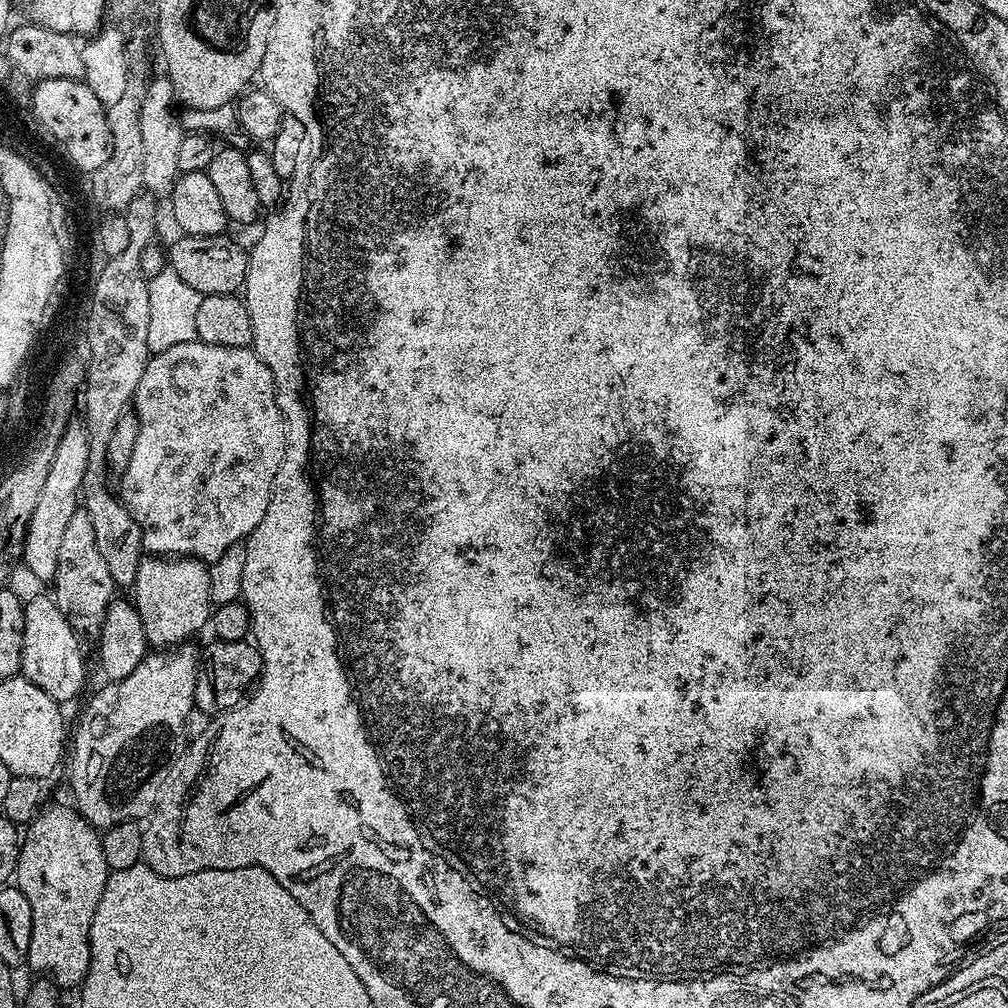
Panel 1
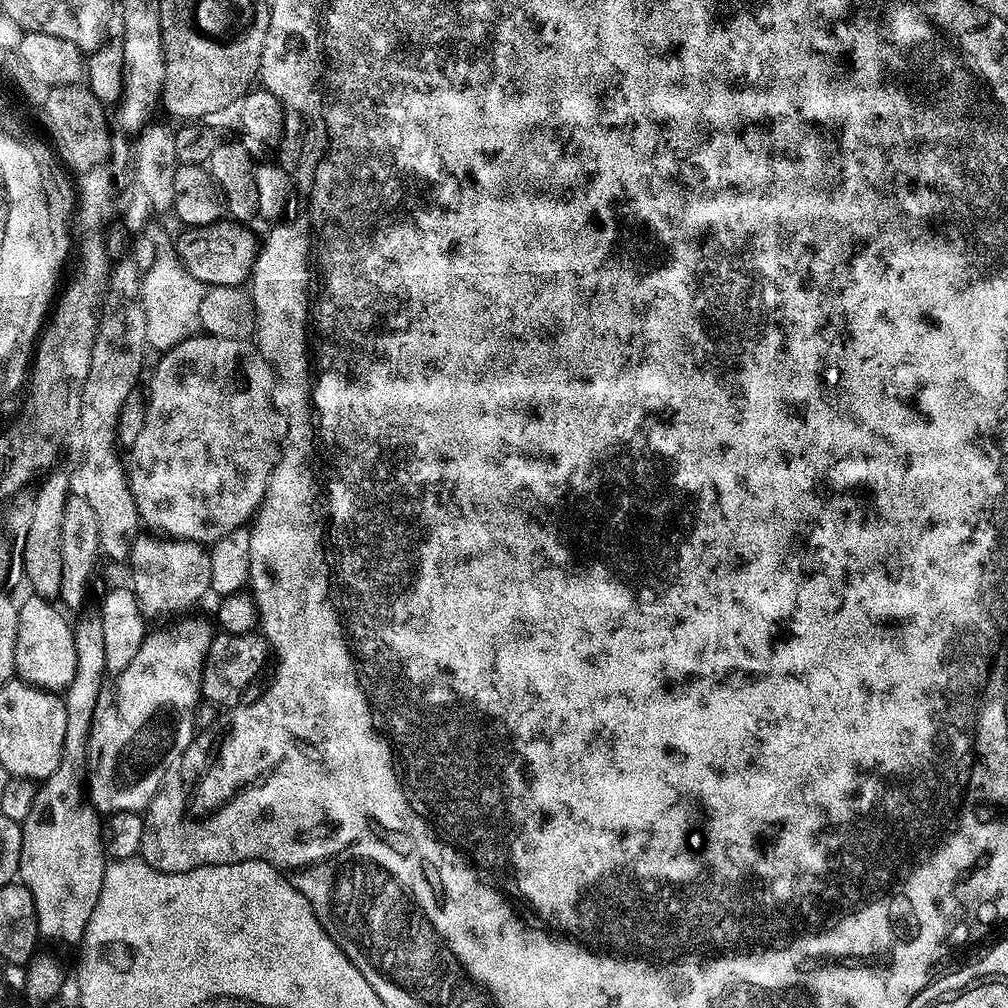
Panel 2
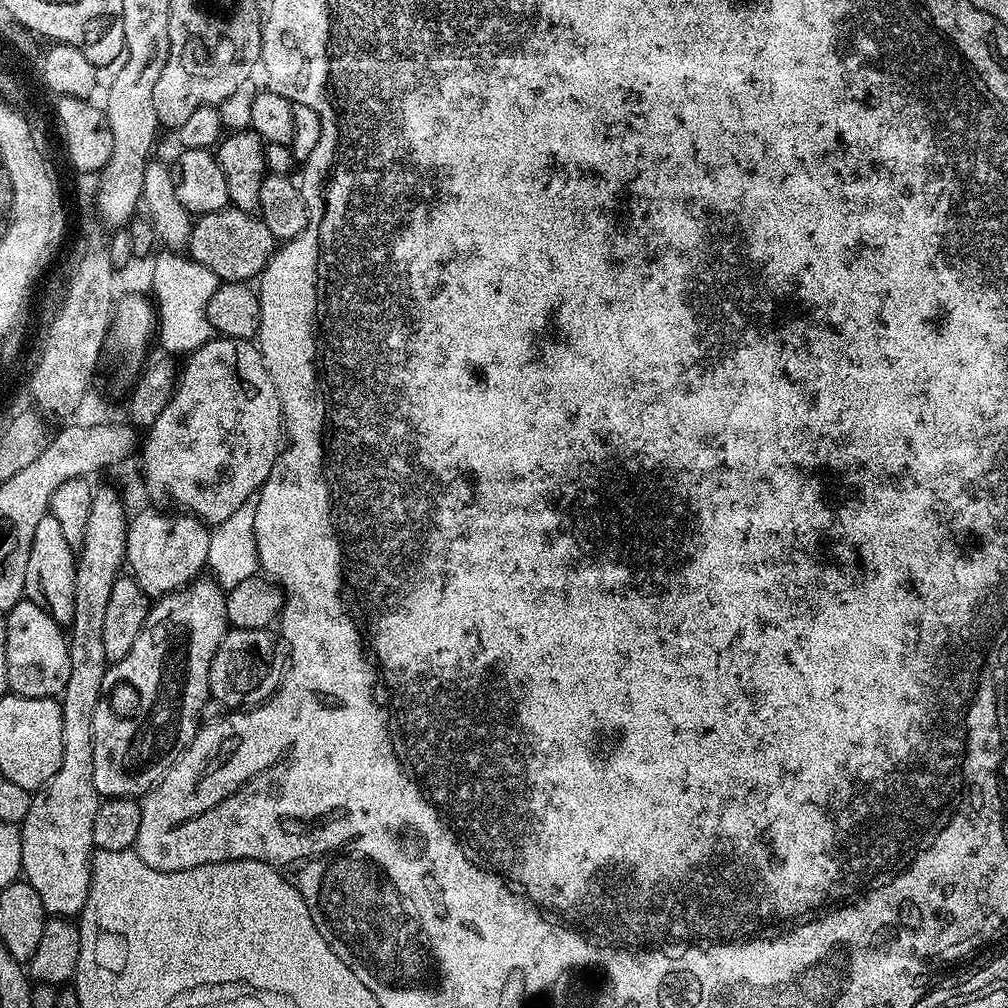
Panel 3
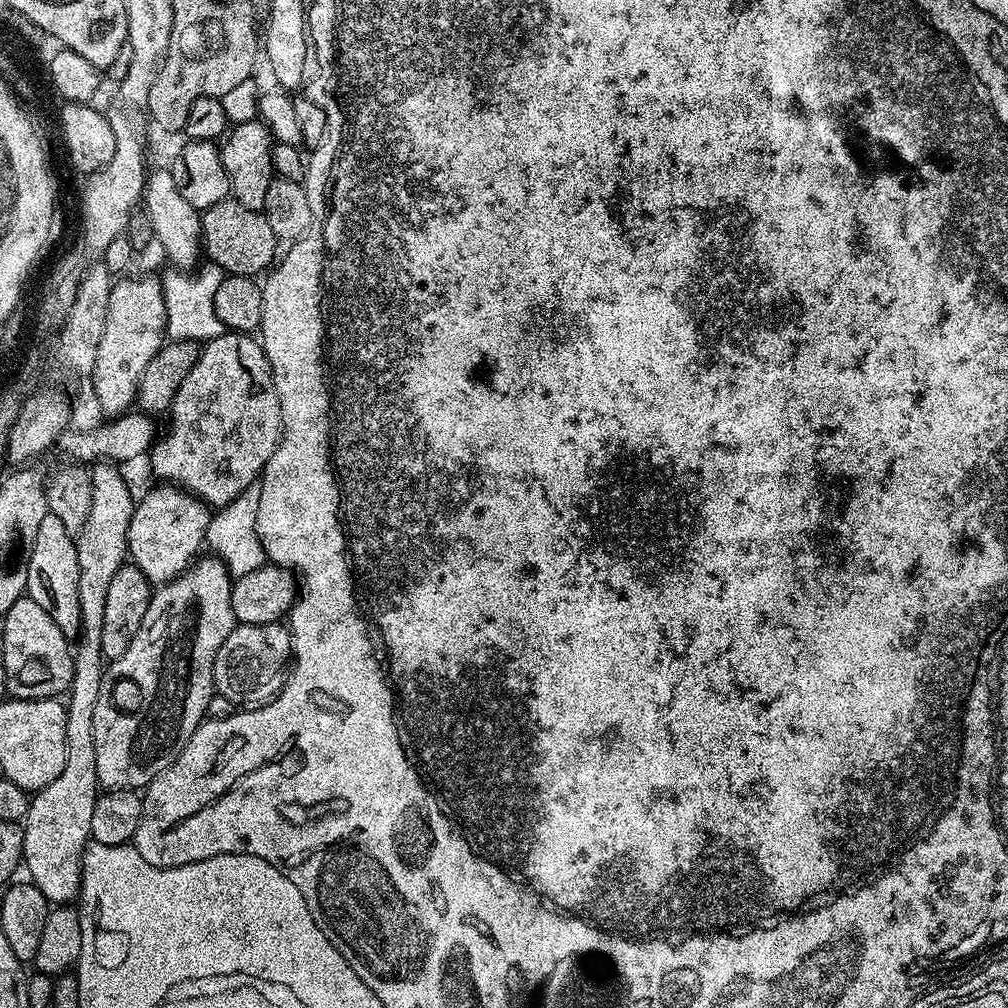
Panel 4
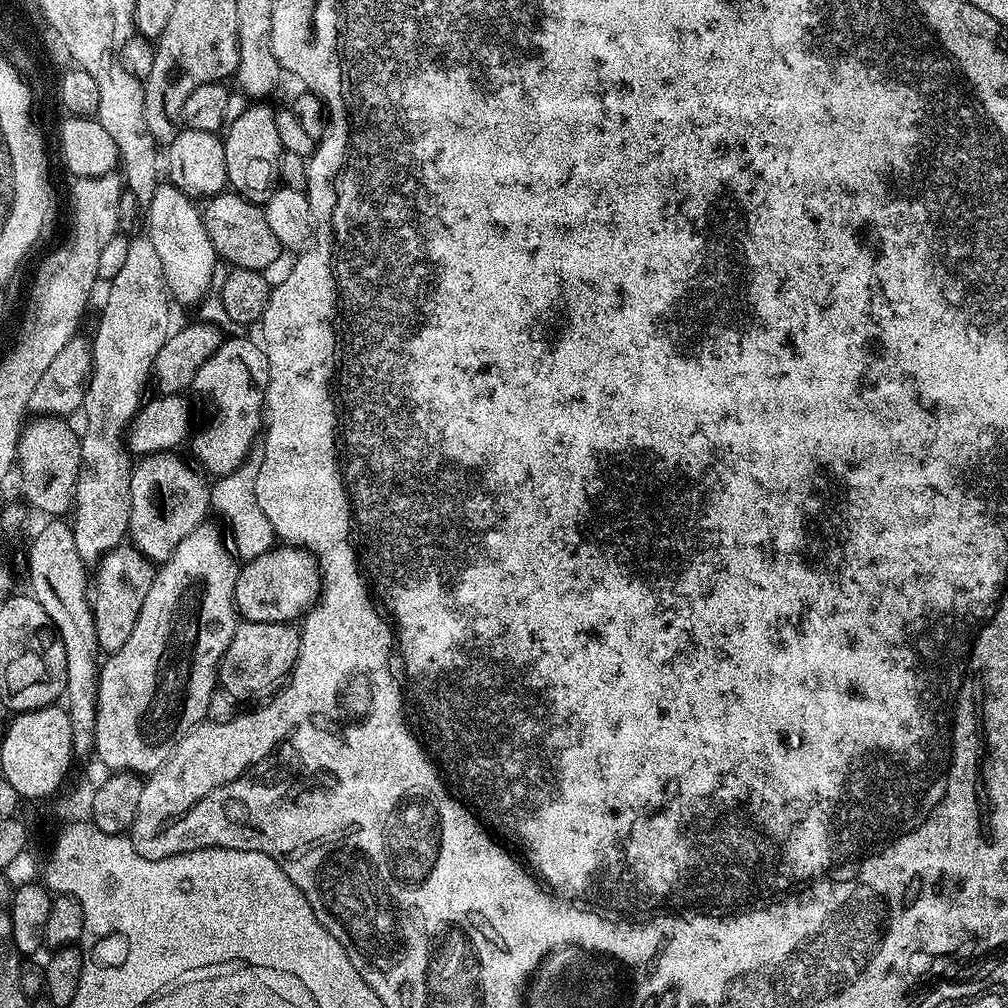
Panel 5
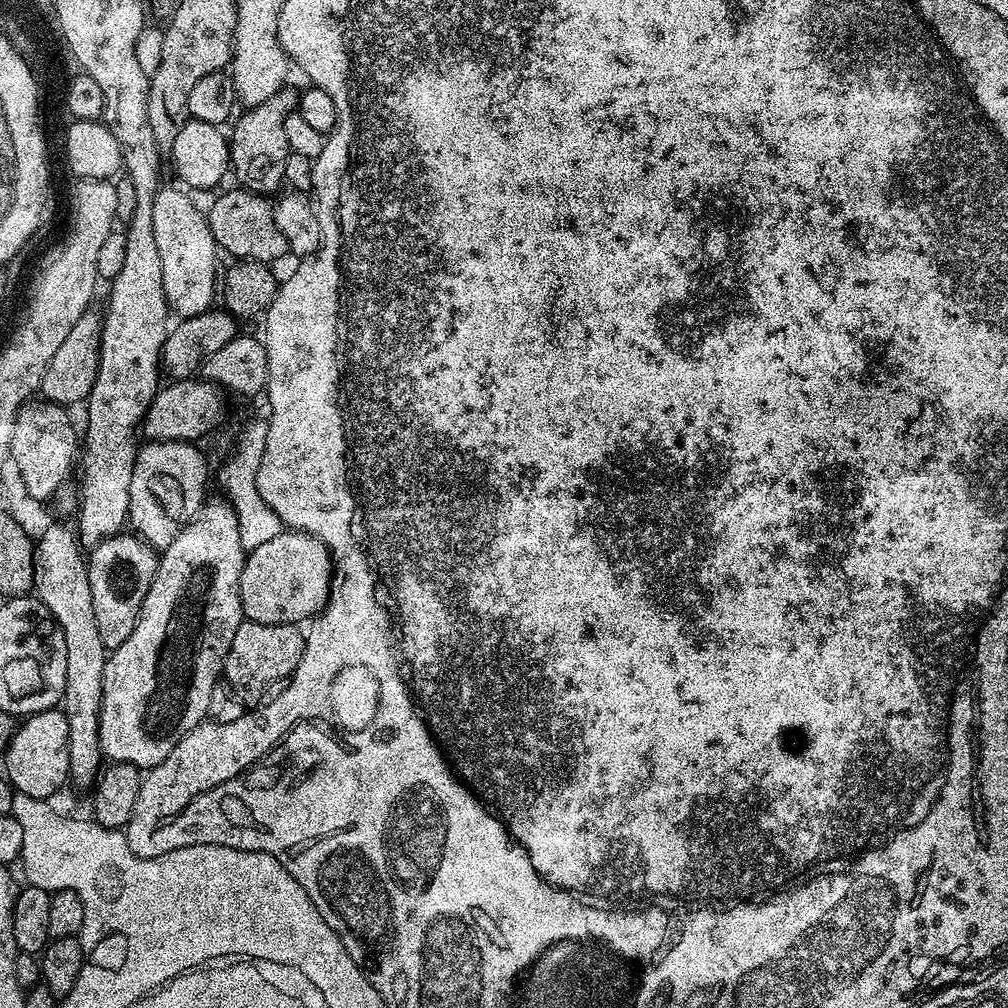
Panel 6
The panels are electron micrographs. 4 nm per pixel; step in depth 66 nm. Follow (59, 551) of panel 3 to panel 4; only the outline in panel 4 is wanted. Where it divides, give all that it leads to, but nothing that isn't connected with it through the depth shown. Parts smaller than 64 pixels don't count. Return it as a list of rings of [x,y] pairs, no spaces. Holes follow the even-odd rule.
[[[48,515],[38,526],[38,538],[34,538],[32,552],[28,555],[28,587],[26,595],[62,630],[62,634],[75,638],[80,634],[80,611],[78,610],[78,554],[73,533],[62,526],[62,518]]]

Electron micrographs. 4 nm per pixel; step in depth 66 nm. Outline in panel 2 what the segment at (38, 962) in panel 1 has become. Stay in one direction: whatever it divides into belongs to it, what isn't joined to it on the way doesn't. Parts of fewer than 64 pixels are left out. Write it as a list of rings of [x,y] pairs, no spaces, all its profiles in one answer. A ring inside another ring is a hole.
[[[99,611],[84,612],[72,624],[74,634],[74,682],[64,689],[66,706],[66,738],[62,742],[62,758],[58,770],[37,787],[34,806],[20,825],[22,854],[20,855],[19,883],[34,894],[34,910],[38,914],[41,937],[65,940],[73,946],[84,939],[86,922],[98,906],[104,877],[104,837],[102,816],[86,802],[88,774],[88,735],[92,729],[94,706],[98,694],[106,687],[106,642]]]

